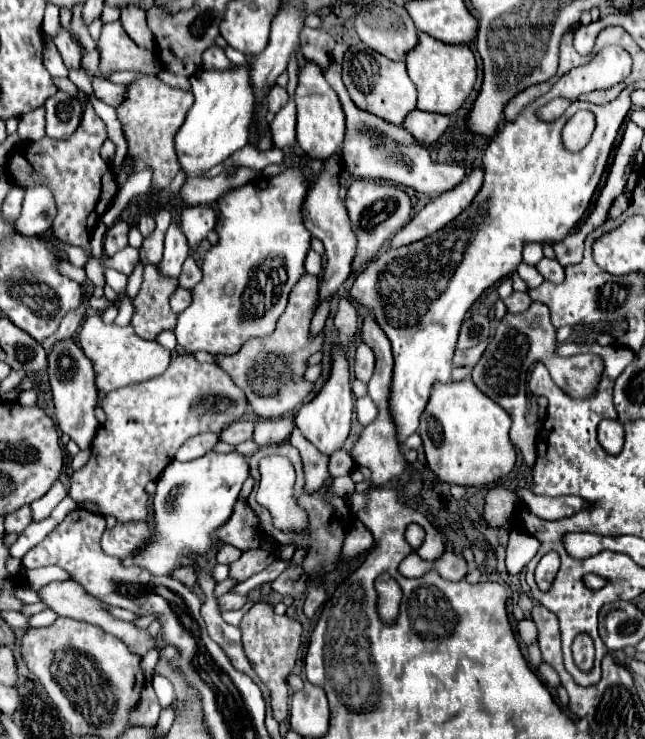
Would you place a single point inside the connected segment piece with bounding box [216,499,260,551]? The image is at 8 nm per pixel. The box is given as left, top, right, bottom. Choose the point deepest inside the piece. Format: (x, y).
(241, 531)

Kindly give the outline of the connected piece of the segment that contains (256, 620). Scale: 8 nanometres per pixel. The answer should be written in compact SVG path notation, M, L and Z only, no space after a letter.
M258 601L242 617L240 629L242 629L244 653L246 653L252 669L260 677L260 681L268 689L272 689L272 715L278 723L282 723L288 717L288 683L286 683L286 679L296 665L300 637L302 637L302 625L296 619L290 619L288 615L276 615L272 603Z

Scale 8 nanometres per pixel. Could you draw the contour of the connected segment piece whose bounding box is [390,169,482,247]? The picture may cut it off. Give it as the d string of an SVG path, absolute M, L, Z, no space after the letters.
M474 169L458 187L442 193L438 199L430 201L420 213L416 213L412 221L392 237L390 247L404 247L416 243L418 239L434 235L434 231L440 231L442 227L446 227L446 223L452 223L466 207L470 207L480 187L482 171Z

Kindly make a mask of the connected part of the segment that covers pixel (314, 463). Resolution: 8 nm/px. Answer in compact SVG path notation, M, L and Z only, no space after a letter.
M298 429L292 431L288 441L300 451L300 457L302 457L302 463L304 463L304 473L306 473L306 489L310 493L320 489L322 483L330 477L328 457L322 455Z

